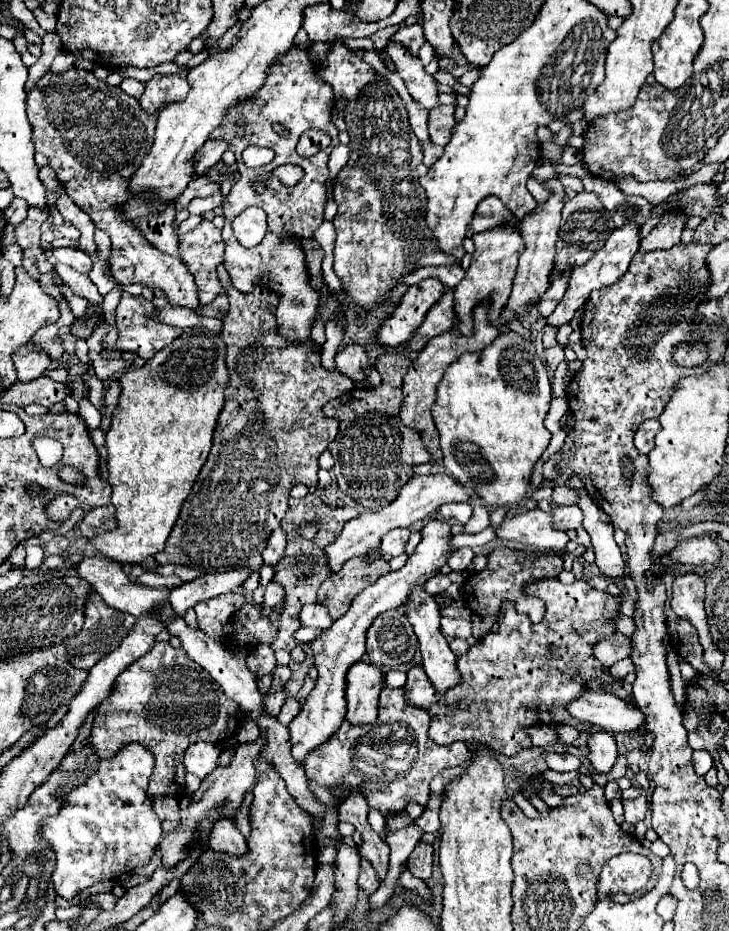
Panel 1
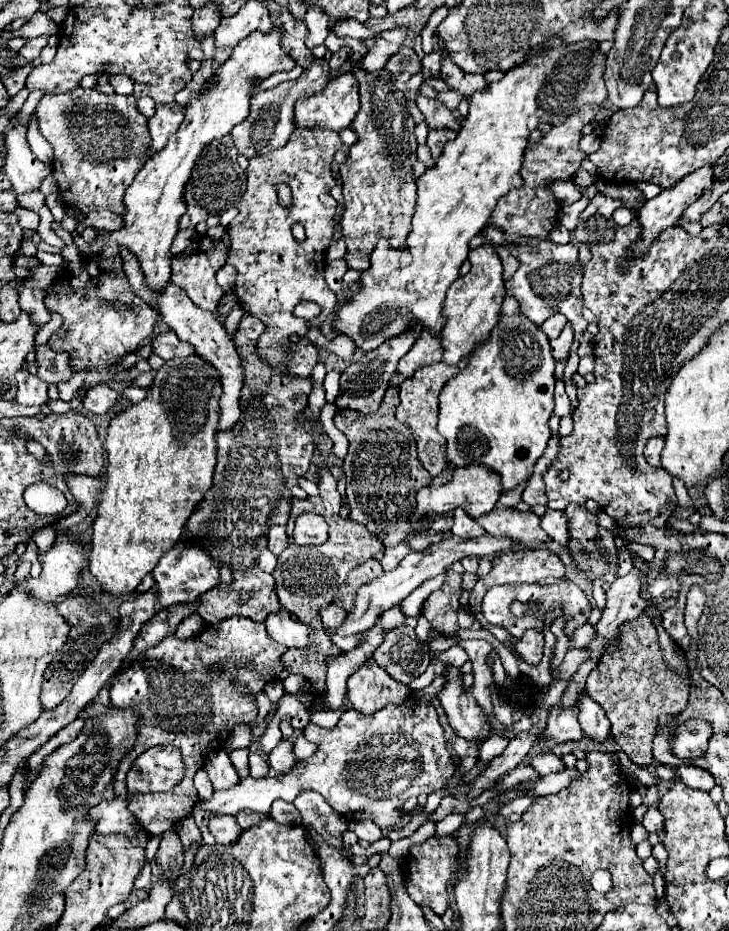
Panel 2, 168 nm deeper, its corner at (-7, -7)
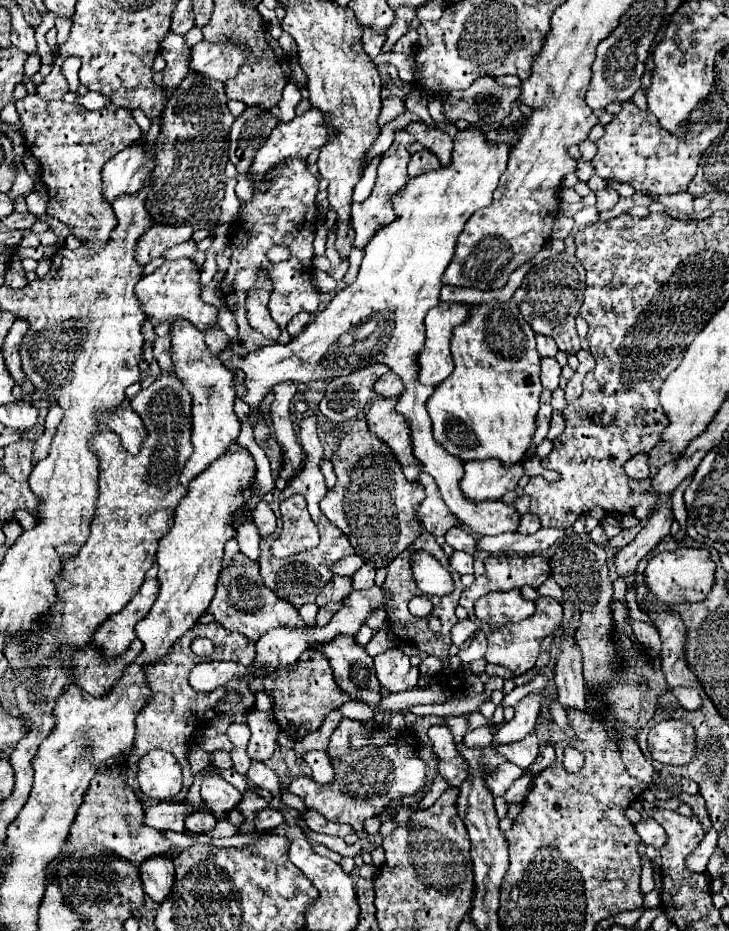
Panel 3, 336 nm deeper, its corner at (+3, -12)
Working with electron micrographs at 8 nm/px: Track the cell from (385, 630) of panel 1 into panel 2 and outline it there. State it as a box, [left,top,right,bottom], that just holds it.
[374,625,430,685]

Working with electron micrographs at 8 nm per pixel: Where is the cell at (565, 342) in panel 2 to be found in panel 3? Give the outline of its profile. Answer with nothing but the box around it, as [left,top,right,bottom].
[540,358,560,392]

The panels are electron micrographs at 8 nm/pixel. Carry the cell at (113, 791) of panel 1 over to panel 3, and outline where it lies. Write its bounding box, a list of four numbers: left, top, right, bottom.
[138,752,182,798]

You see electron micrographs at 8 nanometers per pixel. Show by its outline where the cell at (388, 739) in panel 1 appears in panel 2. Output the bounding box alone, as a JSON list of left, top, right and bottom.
[196,695,456,833]

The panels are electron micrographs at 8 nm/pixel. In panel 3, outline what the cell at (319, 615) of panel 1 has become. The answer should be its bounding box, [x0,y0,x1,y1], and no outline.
[316,602,342,626]

